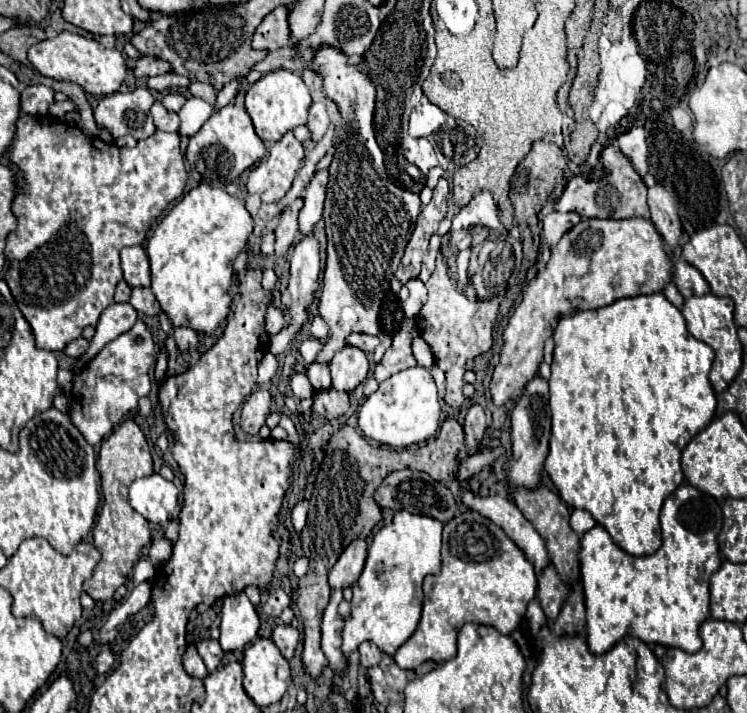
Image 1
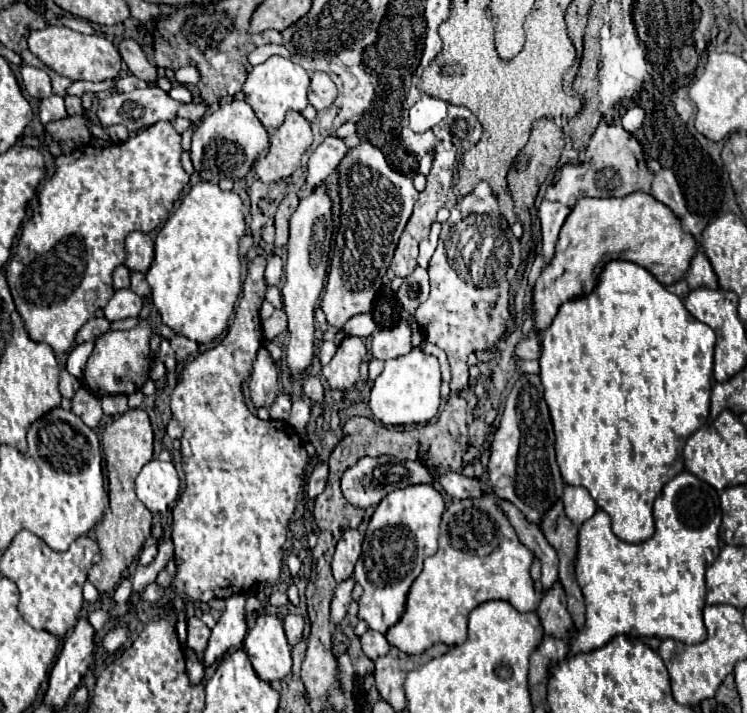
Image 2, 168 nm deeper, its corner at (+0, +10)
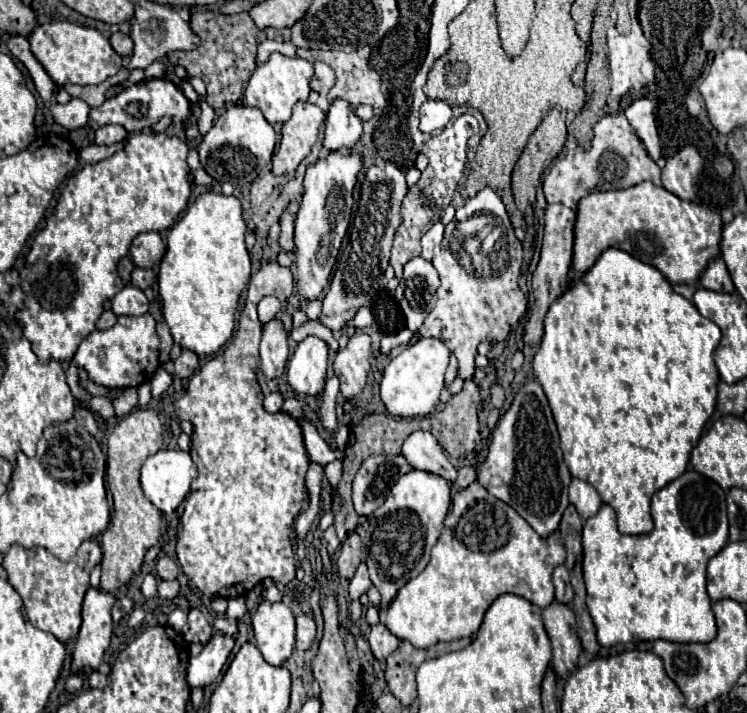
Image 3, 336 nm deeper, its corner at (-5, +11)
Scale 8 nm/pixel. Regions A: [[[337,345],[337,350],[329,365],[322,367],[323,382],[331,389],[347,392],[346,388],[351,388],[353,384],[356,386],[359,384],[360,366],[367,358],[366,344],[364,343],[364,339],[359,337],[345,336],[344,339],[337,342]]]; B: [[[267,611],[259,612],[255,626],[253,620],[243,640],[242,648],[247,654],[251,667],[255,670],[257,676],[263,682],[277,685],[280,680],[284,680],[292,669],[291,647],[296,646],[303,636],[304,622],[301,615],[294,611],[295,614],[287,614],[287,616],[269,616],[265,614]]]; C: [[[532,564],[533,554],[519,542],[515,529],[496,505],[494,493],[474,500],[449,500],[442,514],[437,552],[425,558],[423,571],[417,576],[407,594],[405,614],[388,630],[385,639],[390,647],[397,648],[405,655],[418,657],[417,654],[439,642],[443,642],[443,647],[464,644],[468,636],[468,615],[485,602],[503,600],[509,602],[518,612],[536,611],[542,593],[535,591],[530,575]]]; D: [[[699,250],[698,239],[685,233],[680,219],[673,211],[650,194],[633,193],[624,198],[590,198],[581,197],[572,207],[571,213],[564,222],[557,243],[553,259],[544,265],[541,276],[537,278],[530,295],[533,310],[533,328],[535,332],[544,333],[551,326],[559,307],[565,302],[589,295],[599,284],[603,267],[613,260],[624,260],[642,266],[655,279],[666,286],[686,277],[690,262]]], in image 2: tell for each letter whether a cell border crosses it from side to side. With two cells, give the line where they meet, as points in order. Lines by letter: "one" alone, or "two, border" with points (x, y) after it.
A: one
B: two, border (281, 616), (284, 635), (286, 641), (291, 646)
C: one
D: one

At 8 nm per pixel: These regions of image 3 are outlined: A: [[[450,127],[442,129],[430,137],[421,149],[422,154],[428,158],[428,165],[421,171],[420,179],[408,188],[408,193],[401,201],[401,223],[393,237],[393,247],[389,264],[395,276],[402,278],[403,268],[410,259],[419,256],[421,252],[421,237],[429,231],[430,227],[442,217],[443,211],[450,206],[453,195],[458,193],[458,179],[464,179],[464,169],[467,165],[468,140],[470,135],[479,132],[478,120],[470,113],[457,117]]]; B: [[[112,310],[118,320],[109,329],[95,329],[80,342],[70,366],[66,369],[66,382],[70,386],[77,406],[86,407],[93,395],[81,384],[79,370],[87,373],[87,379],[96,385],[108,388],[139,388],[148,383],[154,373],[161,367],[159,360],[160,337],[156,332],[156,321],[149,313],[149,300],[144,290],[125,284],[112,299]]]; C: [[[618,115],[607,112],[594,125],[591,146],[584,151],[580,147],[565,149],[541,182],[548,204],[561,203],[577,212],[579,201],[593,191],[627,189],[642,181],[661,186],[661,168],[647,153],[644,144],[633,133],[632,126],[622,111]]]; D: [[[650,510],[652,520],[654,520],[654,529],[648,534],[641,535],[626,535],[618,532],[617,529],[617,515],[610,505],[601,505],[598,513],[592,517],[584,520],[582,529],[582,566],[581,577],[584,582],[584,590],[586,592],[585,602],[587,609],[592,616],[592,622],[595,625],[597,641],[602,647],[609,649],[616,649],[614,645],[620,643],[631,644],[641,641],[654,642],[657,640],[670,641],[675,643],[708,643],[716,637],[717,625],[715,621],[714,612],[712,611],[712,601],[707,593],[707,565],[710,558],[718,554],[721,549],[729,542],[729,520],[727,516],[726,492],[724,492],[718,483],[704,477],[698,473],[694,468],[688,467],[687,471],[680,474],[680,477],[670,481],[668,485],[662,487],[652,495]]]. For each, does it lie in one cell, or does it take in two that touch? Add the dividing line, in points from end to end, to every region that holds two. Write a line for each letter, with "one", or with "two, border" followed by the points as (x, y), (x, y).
A: one
B: two, border (148, 313), (133, 315), (118, 316)
C: one
D: one

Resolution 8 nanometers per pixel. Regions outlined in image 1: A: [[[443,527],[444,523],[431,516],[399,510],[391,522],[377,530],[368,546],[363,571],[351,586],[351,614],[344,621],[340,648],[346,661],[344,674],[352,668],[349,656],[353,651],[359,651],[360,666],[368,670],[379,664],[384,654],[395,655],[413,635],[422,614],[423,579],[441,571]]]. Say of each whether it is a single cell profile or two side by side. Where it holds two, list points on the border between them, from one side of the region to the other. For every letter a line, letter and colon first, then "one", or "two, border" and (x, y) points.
A: two, border (358, 649), (357, 647), (367, 640), (373, 642), (384, 653)

